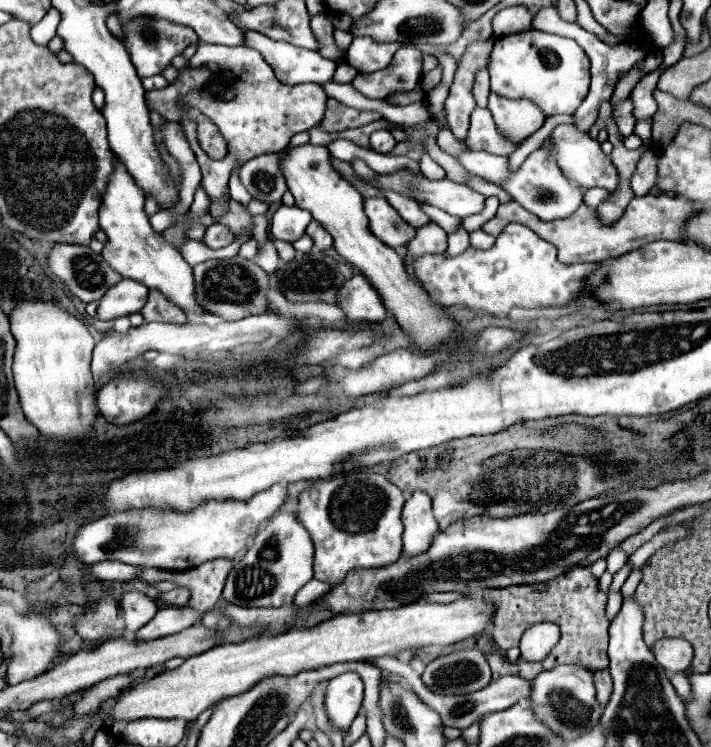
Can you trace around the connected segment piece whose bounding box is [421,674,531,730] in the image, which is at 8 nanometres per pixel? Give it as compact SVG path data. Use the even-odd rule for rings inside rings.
M501 676L495 682L489 682L485 688L471 692L471 694L463 694L463 696L441 696L441 694L425 694L421 696L425 700L427 706L435 708L435 712L439 712L441 720L445 726L455 726L455 728L467 728L471 726L479 716L487 714L487 712L497 712L497 710L505 710L511 708L513 704L517 704L521 698L529 698L531 696L531 680L525 680L521 676Z

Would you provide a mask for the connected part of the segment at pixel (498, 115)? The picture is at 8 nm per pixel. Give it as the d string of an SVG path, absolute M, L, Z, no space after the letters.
M495 92L489 94L489 110L495 118L497 128L509 136L513 142L523 142L545 122L543 110L531 100L511 100Z

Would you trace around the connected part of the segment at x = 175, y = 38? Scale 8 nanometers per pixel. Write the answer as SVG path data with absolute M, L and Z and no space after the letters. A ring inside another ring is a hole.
M139 16L135 20L131 20L131 24L123 24L123 44L129 50L131 62L137 70L139 78L147 78L147 76L157 76L163 72L163 68L171 66L171 60L179 54L183 54L183 50L197 42L199 38L195 36L195 32L187 26L181 24L171 24L169 20L147 20L147 16Z

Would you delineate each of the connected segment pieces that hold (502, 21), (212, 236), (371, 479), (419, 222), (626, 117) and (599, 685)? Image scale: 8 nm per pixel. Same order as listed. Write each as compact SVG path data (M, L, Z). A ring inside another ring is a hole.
M509 6L495 14L493 18L493 36L501 38L507 34L521 32L531 26L531 14L523 6Z
M213 224L213 226L209 226L207 232L205 232L205 236L203 236L203 244L207 244L207 246L213 248L213 250L223 248L223 246L231 244L233 240L235 240L235 234L233 234L227 226L223 226L223 224Z
M351 472L331 480L319 480L307 488L299 496L295 512L315 544L315 578L335 586L353 568L381 568L383 564L395 562L403 548L403 504L403 492L375 472Z
M387 188L380 189L380 191L387 198L387 202L401 214L401 218L407 224L411 224L413 228L421 228L421 226L425 226L425 224L431 222L431 218L421 210L419 202L415 202L413 198L397 194L395 190L387 190Z
M631 100L621 102L621 104L613 110L613 120L617 122L617 128L619 128L619 132L621 132L623 138L627 138L629 134L633 134L633 128L635 128L635 118L633 118L631 110L633 110ZM623 104L627 104L627 110L625 110Z
M607 670L595 672L595 688L597 688L597 700L601 706L607 706L611 698L611 676Z

